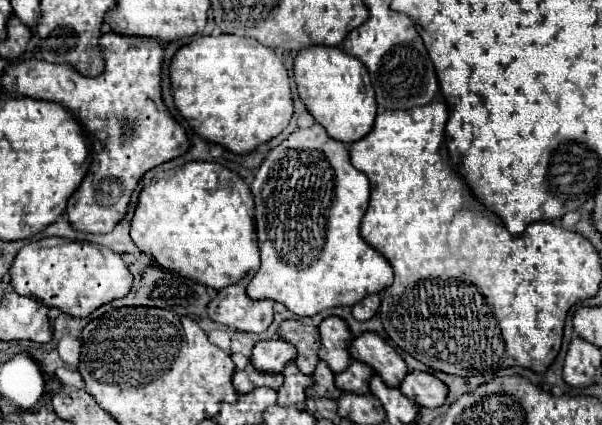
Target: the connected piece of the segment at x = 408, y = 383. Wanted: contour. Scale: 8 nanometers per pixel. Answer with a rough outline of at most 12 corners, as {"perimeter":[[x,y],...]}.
{"perimeter":[[410,372],[400,390],[422,408],[446,404],[448,388],[428,372]]}

